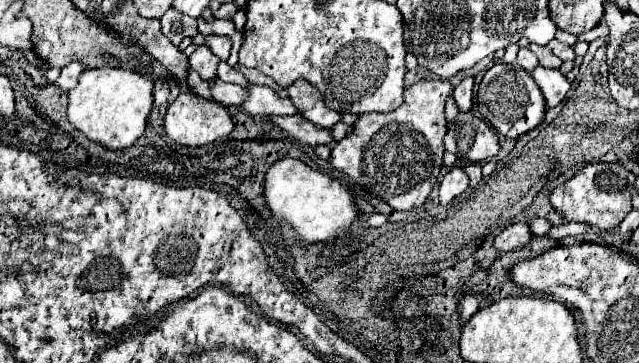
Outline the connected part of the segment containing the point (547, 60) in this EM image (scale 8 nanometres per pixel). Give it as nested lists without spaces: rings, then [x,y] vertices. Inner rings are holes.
[[[532,43],[530,49],[532,49],[532,53],[538,57],[539,64],[543,67],[557,69],[562,65],[562,61],[560,61],[548,47],[540,47],[540,45],[534,45],[534,43]]]

